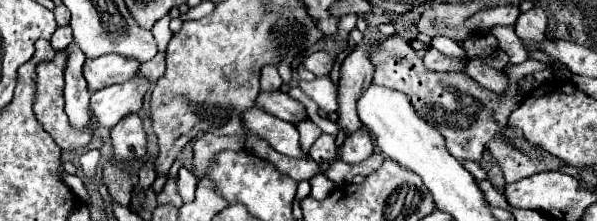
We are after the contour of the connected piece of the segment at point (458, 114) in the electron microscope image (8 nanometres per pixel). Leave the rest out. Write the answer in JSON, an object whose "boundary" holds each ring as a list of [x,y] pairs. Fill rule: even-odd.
{"boundary":[[[388,37],[384,41],[378,41],[376,45],[370,45],[370,49],[374,53],[376,65],[374,83],[406,93],[414,109],[418,109],[418,115],[440,129],[440,133],[446,139],[448,151],[456,159],[480,161],[488,141],[494,139],[494,135],[508,123],[508,115],[522,101],[522,95],[502,99],[498,93],[488,91],[466,73],[428,71],[422,65],[422,53],[414,51],[400,37]]]}

